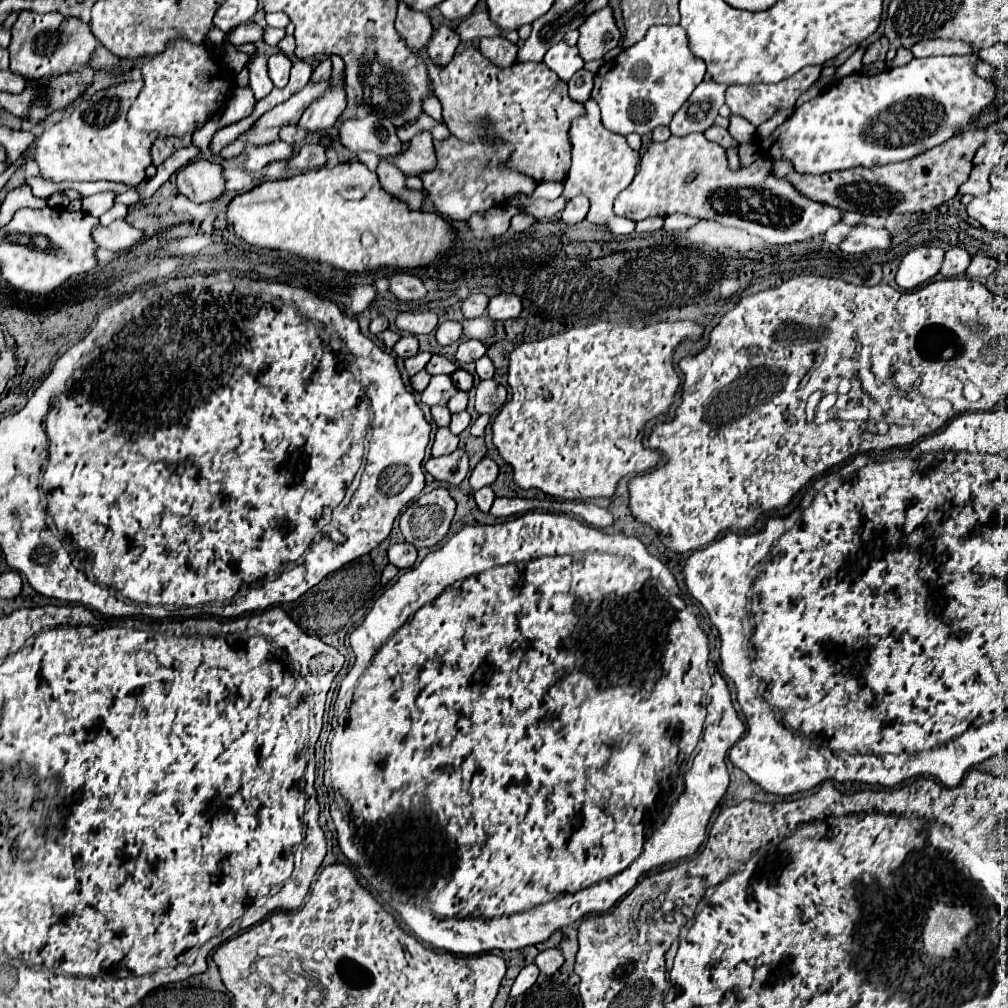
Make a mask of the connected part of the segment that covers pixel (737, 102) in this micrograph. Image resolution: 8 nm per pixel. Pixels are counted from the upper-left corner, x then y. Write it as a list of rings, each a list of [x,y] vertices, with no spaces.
[[[807,66],[805,70],[799,70],[797,74],[793,74],[791,78],[785,78],[783,82],[777,82],[775,86],[729,86],[725,92],[725,102],[731,108],[731,114],[739,114],[743,118],[747,118],[753,126],[759,126],[763,122],[767,122],[769,118],[775,116],[777,110],[785,110],[785,108],[793,108],[797,98],[809,90],[809,86],[819,78],[821,74],[821,66]]]

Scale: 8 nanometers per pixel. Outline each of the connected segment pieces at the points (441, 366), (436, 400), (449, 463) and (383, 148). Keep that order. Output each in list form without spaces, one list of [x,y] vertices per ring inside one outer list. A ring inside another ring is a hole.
[[[435,354],[435,356],[427,362],[425,370],[427,370],[429,374],[453,374],[453,372],[457,370],[457,364],[451,362],[451,360],[445,358],[445,356]]]
[[[433,376],[429,386],[423,390],[421,394],[421,402],[427,406],[435,406],[435,404],[447,404],[451,396],[455,396],[459,390],[457,386],[453,386],[451,376]]]
[[[455,450],[449,456],[439,456],[439,458],[429,458],[425,462],[425,470],[439,482],[447,484],[461,484],[463,478],[469,472],[469,460],[463,450]]]
[[[369,114],[365,118],[347,120],[341,124],[341,142],[353,150],[363,152],[371,150],[379,156],[389,156],[401,152],[403,142],[397,138],[397,128],[377,114]]]

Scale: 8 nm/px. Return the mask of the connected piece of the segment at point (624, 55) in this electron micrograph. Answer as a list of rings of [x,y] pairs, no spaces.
[[[651,26],[641,42],[623,50],[617,58],[605,62],[599,68],[599,72],[595,74],[595,88],[591,96],[601,106],[603,126],[607,126],[611,132],[623,136],[631,132],[647,134],[655,126],[669,126],[673,114],[683,106],[683,102],[691,96],[691,92],[699,86],[699,82],[703,82],[703,76],[705,76],[703,60],[691,54],[691,48],[687,46],[687,34],[681,26]]]

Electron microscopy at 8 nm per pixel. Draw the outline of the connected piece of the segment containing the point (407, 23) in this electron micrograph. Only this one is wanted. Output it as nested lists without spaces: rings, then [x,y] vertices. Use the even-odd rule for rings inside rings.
[[[401,4],[397,10],[395,30],[415,54],[427,48],[427,42],[431,40],[431,34],[433,34],[429,16],[423,12],[415,12],[405,4]]]

